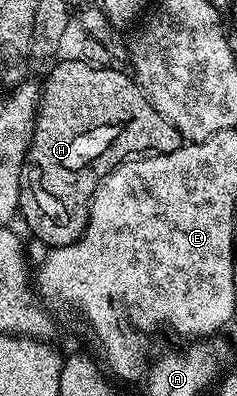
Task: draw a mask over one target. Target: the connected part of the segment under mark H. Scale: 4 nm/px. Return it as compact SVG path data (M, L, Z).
M82 57L67 58L64 62L59 62L47 74L47 79L41 82L41 97L39 100L39 109L35 112L35 131L31 137L31 146L27 150L27 160L25 163L25 186L29 191L31 189L31 202L24 201L21 206L21 218L27 221L27 226L47 245L47 248L56 246L68 246L73 244L85 232L87 221L91 215L91 198L97 192L101 180L115 167L120 166L122 162L128 161L132 156L143 156L148 152L153 154L168 154L176 148L184 145L185 139L179 135L177 128L149 104L145 92L136 84L134 77L130 73L122 74L116 68L105 66L91 66L88 62L83 61Z

